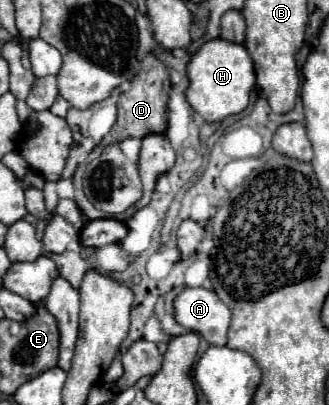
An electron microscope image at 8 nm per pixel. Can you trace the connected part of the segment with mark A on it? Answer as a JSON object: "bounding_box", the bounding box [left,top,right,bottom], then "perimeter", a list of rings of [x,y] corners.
{"bounding_box":[175,287,231,345],"perimeter":[[[185,287],[175,297],[175,321],[203,335],[211,345],[227,343],[227,329],[231,321],[229,307],[215,291],[205,287]]]}

